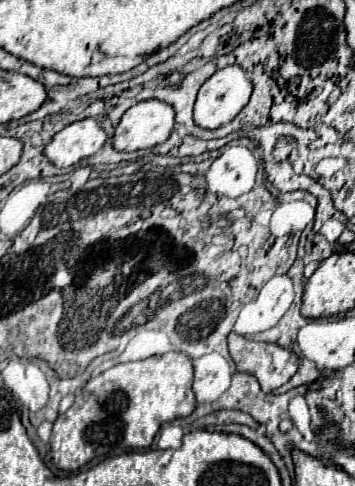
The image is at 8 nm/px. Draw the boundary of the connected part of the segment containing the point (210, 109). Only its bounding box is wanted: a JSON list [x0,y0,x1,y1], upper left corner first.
[194,66,252,128]

